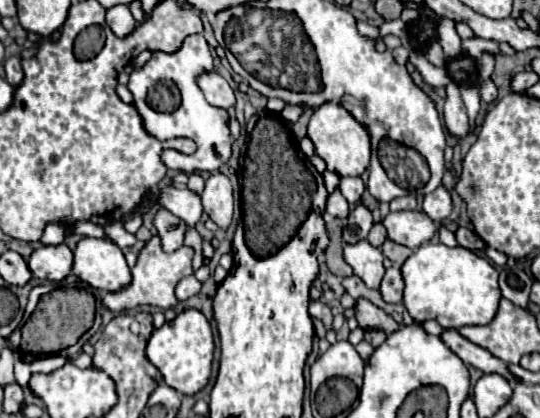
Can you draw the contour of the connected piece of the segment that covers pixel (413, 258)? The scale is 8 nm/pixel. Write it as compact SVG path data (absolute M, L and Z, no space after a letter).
M425 242L421 244L401 266L403 272L403 280L405 280L405 292L403 292L403 304L409 310L411 318L415 322L423 322L423 320L437 320L443 328L461 328L465 324L489 324L495 318L495 312L499 308L499 300L501 300L501 290L497 284L499 272L489 264L489 260L485 260L483 256L477 256L475 252L455 246L449 248L445 244L431 244Z

